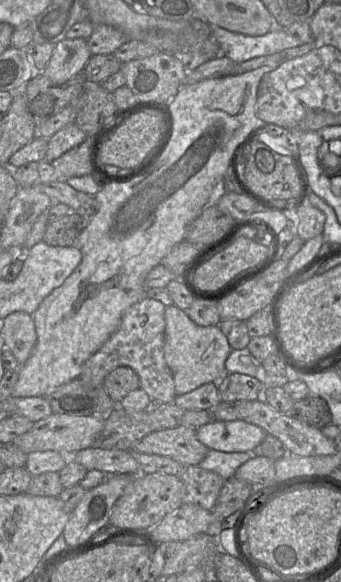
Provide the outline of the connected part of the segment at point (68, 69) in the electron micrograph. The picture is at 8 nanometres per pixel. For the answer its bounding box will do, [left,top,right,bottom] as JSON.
[42,38,91,83]

